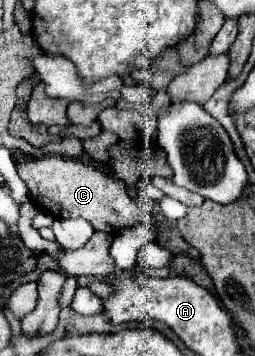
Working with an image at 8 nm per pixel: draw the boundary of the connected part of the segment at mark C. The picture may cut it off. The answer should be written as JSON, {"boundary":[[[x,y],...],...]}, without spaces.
{"boundary":[[[43,157],[43,159],[31,159],[17,163],[17,171],[25,185],[29,187],[31,201],[37,203],[37,209],[43,209],[51,213],[53,217],[69,219],[69,217],[81,217],[93,225],[95,231],[105,231],[115,235],[121,231],[121,227],[133,225],[133,223],[151,223],[151,213],[137,205],[125,191],[125,183],[119,179],[107,177],[105,173],[97,171],[95,167],[89,167],[77,159],[69,157]]]}

